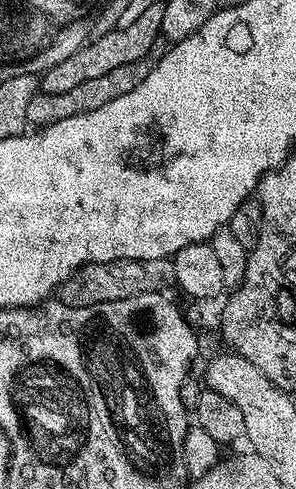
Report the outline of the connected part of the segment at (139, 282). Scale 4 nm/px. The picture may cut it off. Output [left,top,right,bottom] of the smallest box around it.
[55,257,175,307]

